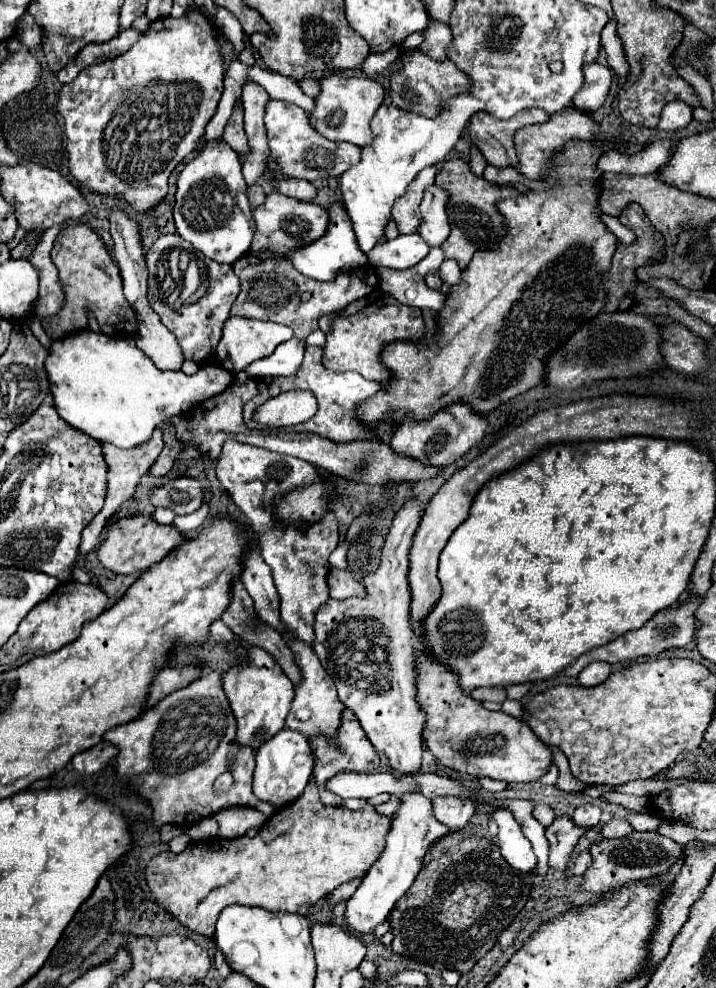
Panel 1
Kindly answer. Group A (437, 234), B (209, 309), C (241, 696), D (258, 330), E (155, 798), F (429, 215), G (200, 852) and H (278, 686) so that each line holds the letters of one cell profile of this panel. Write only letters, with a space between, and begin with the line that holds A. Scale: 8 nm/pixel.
A F
B
C H
D
E
G

